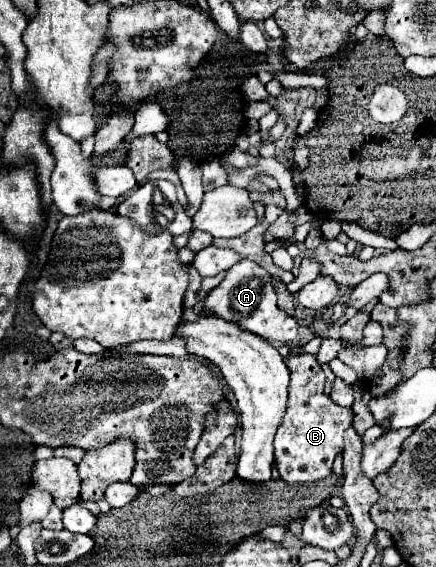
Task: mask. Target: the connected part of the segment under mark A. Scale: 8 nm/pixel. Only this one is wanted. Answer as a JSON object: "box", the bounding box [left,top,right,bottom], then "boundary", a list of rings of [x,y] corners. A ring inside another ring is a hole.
{"box":[203,261,297,347],"boundary":[[[253,261],[233,265],[225,279],[203,299],[203,309],[215,317],[223,317],[225,321],[235,321],[235,325],[243,325],[243,329],[251,329],[251,333],[259,333],[259,337],[265,341],[281,341],[283,345],[291,347],[297,339],[297,321],[277,309],[271,275]]]}

